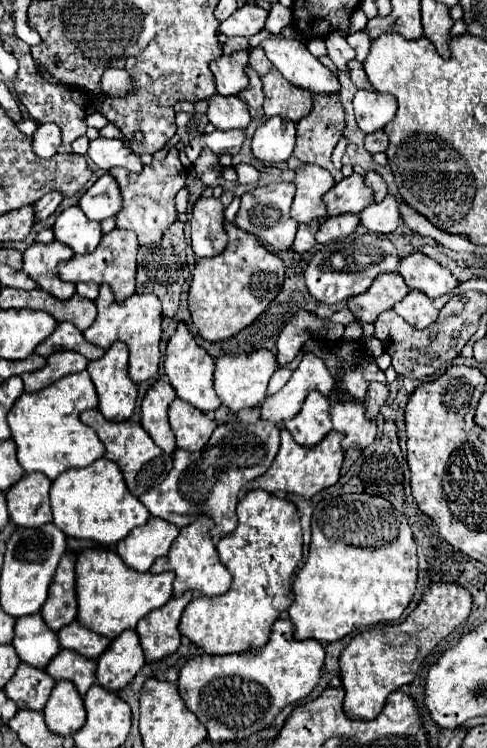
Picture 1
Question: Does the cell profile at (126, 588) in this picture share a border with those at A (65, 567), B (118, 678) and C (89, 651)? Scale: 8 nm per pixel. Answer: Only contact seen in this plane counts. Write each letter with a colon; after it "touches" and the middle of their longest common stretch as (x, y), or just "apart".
A: touches (75, 585)
B: touches (122, 632)
C: touches (93, 630)

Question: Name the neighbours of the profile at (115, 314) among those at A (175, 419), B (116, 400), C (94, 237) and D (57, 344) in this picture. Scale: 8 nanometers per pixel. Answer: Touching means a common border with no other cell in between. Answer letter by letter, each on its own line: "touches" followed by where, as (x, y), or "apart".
A: apart
B: touches (127, 360)
C: apart
D: touches (91, 342)

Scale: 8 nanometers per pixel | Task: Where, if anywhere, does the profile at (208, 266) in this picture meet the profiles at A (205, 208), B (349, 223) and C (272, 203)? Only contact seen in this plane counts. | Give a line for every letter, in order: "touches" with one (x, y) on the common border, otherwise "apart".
A: touches (224, 247)
B: apart
C: touches (255, 237)

